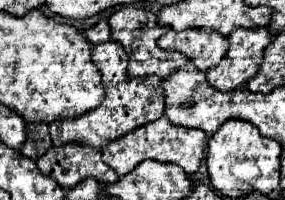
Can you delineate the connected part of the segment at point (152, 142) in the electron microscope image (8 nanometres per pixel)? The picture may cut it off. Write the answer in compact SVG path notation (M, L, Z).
M161 116L155 122L149 122L141 128L135 128L133 132L109 142L103 148L103 160L105 164L109 164L119 176L129 174L139 162L151 158L151 160L161 160L161 162L173 162L179 164L187 174L197 172L201 158L203 158L203 150L205 150L205 142L207 142L207 134L195 128L185 128L185 126L175 126L171 124L165 116Z

